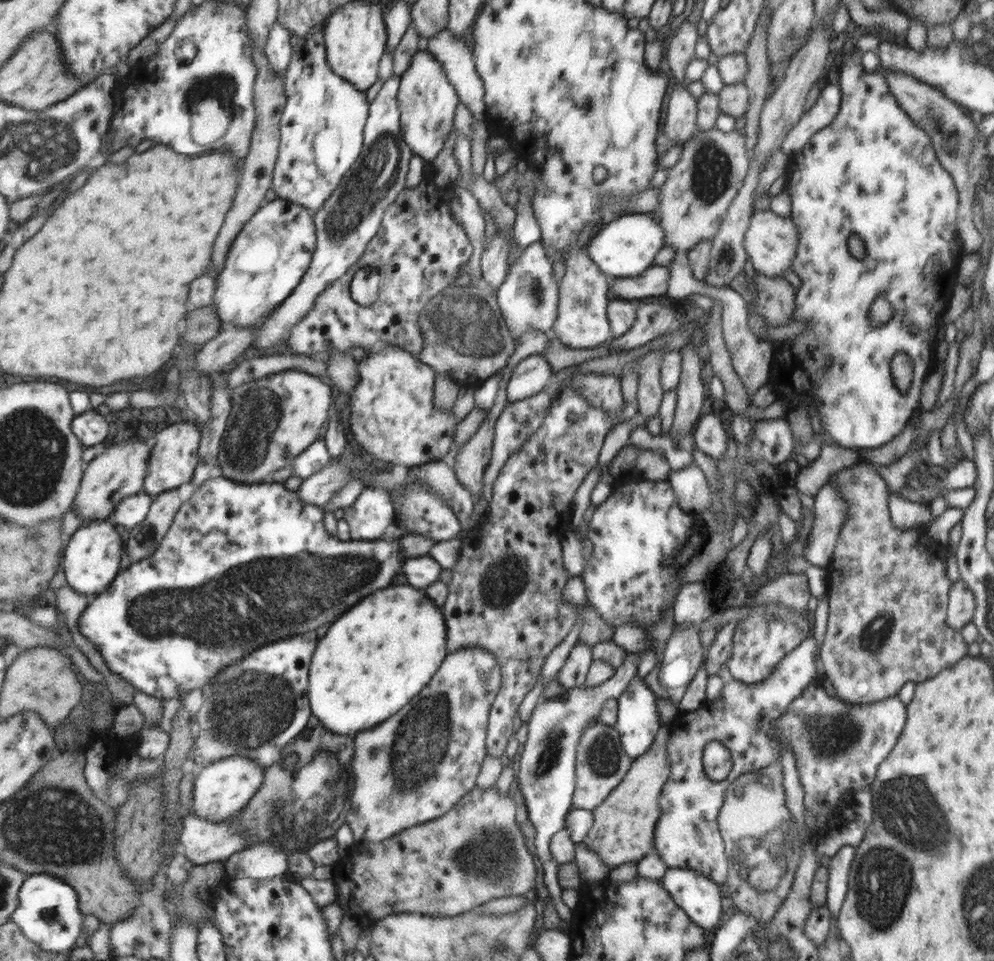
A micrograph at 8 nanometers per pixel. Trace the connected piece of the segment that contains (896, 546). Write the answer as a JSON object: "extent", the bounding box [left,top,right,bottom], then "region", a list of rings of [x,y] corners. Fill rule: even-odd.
{"extent":[822,463,967,704],"region":[[[865,463],[864,465],[859,465],[852,470],[842,469],[837,470],[837,472],[833,472],[828,479],[829,483],[833,483],[839,491],[841,491],[841,499],[845,499],[847,501],[847,516],[845,516],[845,520],[843,520],[842,530],[839,530],[839,539],[838,542],[835,542],[834,554],[831,554],[830,562],[831,562],[831,573],[829,574],[828,581],[828,592],[826,593],[826,600],[828,602],[828,616],[827,616],[827,627],[825,627],[824,640],[822,643],[822,662],[825,665],[825,677],[830,680],[831,686],[833,686],[835,690],[834,696],[839,698],[839,700],[843,702],[849,702],[849,704],[867,704],[874,703],[877,701],[882,701],[885,698],[889,698],[890,696],[897,695],[899,688],[905,684],[907,681],[917,682],[928,679],[933,676],[933,674],[937,674],[937,672],[941,672],[943,668],[948,667],[949,665],[955,665],[957,662],[963,659],[965,656],[965,652],[967,652],[967,644],[961,640],[961,635],[959,632],[955,632],[955,628],[949,628],[949,626],[945,626],[945,606],[949,605],[947,601],[947,592],[950,592],[949,586],[951,586],[951,582],[945,576],[945,568],[943,568],[943,562],[937,562],[937,570],[929,570],[931,568],[931,560],[935,558],[935,546],[925,538],[925,536],[921,536],[921,534],[917,534],[917,528],[911,529],[901,529],[897,528],[897,526],[893,526],[891,524],[891,518],[889,518],[888,513],[888,504],[887,504],[887,485],[885,485],[885,481],[881,478],[881,476],[873,471],[871,464]],[[907,596],[911,596],[911,602],[921,602],[921,600],[925,600],[925,602],[929,602],[929,616],[917,616],[917,612],[919,612],[919,604],[911,604],[909,608],[911,610],[897,610],[897,600],[899,598],[907,598]],[[895,612],[901,612],[901,620],[897,622],[897,626],[901,624],[901,628],[903,628],[903,634],[897,638],[885,638],[885,636],[881,636],[885,630],[887,630],[887,626],[891,628],[893,624],[895,624]],[[871,626],[875,626],[875,630],[881,630],[881,632],[877,632],[877,636],[875,634],[871,634],[871,630],[867,630],[867,628],[871,628]],[[863,632],[867,632],[869,636],[867,636],[867,642],[863,642]]]}

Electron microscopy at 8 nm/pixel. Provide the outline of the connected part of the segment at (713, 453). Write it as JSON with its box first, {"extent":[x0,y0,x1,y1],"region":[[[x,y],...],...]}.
{"extent":[693,413,727,460],"region":[[[712,413],[699,418],[693,429],[695,448],[717,460],[723,458],[727,446],[727,436],[721,425],[721,420]]]}

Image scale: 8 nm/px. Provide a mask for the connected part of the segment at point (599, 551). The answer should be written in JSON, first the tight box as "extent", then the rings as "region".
{"extent":[579,480,706,631],"region":[[[666,480],[630,481],[630,483],[625,484],[625,486],[615,488],[615,490],[609,494],[607,500],[603,500],[601,504],[595,506],[591,518],[588,521],[588,527],[585,531],[585,536],[587,536],[592,544],[592,553],[586,560],[586,564],[579,574],[579,578],[583,583],[587,604],[589,604],[595,610],[595,613],[613,629],[625,626],[626,624],[631,624],[631,626],[641,628],[642,631],[644,631],[645,627],[659,622],[659,620],[663,618],[662,612],[666,608],[671,608],[671,605],[674,604],[673,596],[676,596],[675,592],[677,592],[677,588],[681,587],[680,584],[677,583],[677,575],[683,570],[683,568],[685,568],[685,566],[687,566],[687,564],[689,564],[691,556],[697,554],[700,550],[700,545],[706,535],[706,533],[701,533],[701,531],[701,528],[699,528],[699,522],[697,522],[693,516],[689,516],[689,512],[686,513],[679,508],[677,501],[675,501],[675,495],[673,495],[671,487],[669,487],[669,483]]]}

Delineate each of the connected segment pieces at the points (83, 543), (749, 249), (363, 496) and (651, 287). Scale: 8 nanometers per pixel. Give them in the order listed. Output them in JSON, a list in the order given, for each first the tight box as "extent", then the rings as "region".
[{"extent":[63,520,123,597],"region":[[[93,520],[81,527],[69,538],[64,554],[63,571],[69,587],[78,594],[94,597],[107,591],[118,578],[123,562],[123,540],[115,526],[107,520]]]},{"extent":[742,211,797,277],"region":[[[757,211],[749,217],[749,224],[742,241],[742,248],[746,255],[747,265],[751,264],[753,270],[767,277],[783,277],[784,270],[791,269],[791,261],[794,260],[794,250],[797,250],[795,226],[790,217],[781,216],[771,212]]]},{"extent":[343,486,393,540],"region":[[[375,486],[364,487],[343,517],[349,524],[351,540],[377,540],[393,520],[387,492]]]},{"extent":[613,265,669,300],"region":[[[653,265],[639,273],[637,277],[615,277],[613,280],[613,298],[633,300],[645,296],[659,296],[667,292],[669,266]]]}]

